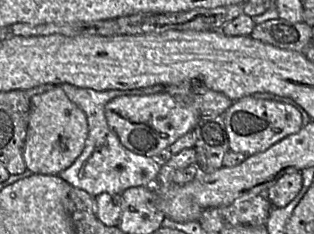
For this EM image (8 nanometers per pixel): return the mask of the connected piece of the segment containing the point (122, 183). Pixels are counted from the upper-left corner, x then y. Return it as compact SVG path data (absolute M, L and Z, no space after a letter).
M69 84L59 86L63 89L67 97L86 114L88 136L79 157L70 167L58 175L68 182L71 187L82 189L94 198L102 193L121 195L124 190L130 187L147 186L152 188L163 165L159 157L143 156L125 148L121 144L117 134L109 127L106 121L105 106L109 101L117 97L166 93L166 86L168 85L157 84L139 89L106 91L79 88Z

